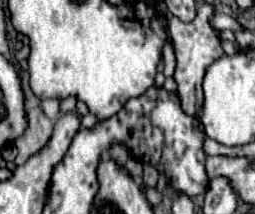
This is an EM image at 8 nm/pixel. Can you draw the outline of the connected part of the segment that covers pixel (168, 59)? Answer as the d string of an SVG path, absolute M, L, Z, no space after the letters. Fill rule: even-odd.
M171 40L163 47L164 75L172 77L176 67L176 58L174 55Z

